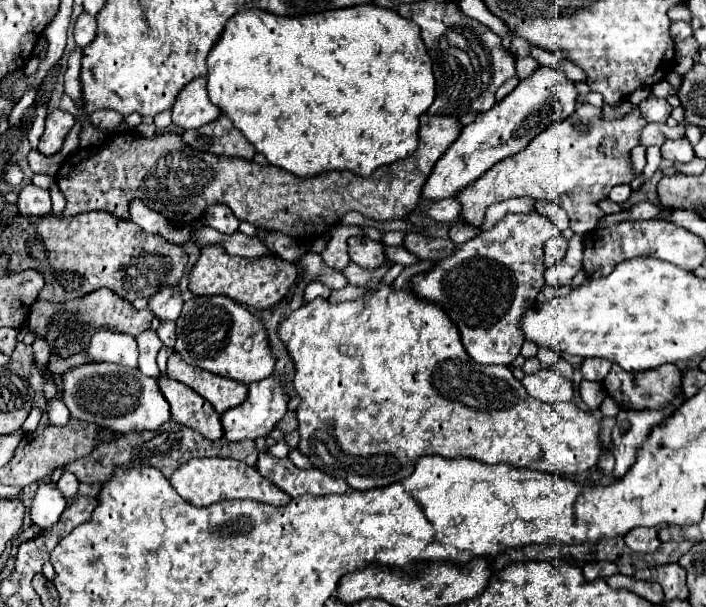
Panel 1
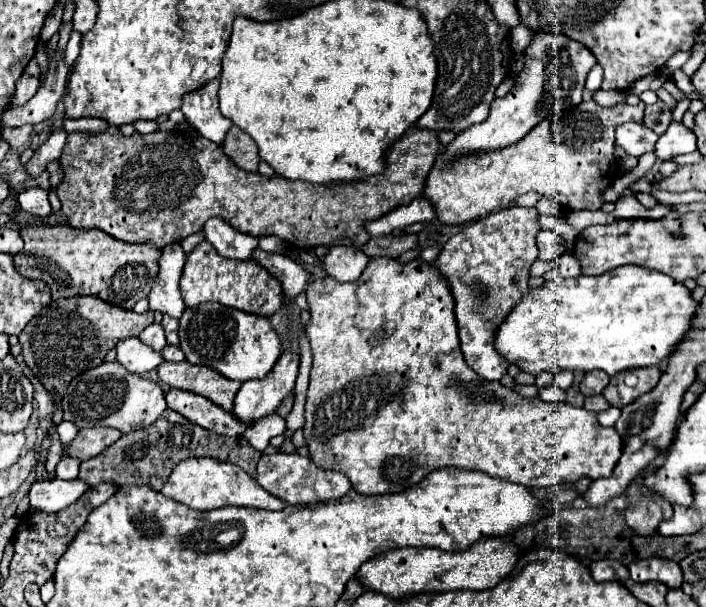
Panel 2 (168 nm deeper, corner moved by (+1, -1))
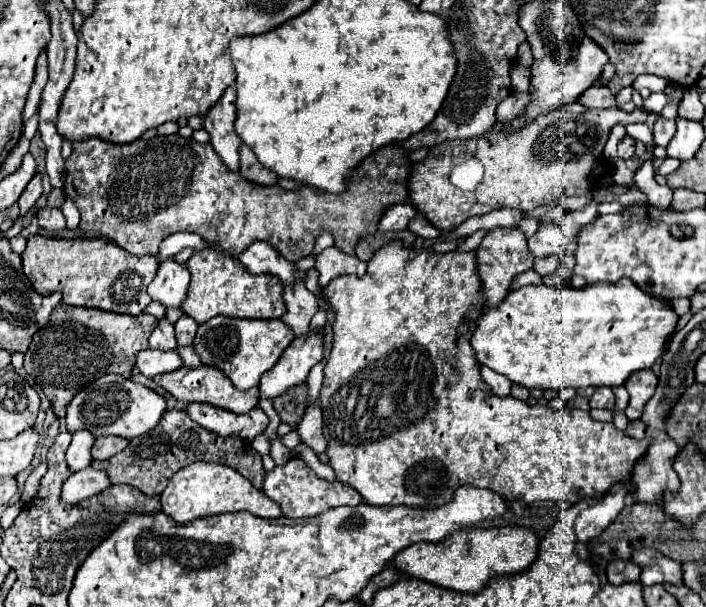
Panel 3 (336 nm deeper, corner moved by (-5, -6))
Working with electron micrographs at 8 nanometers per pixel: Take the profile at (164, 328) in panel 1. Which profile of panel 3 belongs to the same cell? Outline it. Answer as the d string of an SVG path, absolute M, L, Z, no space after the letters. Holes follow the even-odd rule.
M184 314L184 316L174 324L174 328L176 328L176 340L178 340L178 346L188 346L188 344L192 344L192 340L194 340L198 322L196 322L194 318L190 318L190 316Z

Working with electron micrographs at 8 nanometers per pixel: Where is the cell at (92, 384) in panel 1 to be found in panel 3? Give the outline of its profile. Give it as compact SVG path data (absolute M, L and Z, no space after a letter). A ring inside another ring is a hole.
M106 374L96 382L82 388L72 402L68 404L66 414L66 428L68 432L88 430L94 436L122 436L122 438L136 438L140 434L150 432L166 412L166 398L142 384L136 384L128 378L118 374Z

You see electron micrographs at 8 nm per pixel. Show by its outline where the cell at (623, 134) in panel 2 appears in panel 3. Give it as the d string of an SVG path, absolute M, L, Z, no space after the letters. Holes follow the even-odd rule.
M624 136L618 144L618 156L620 158L632 158L634 156L634 148L636 148L636 140L630 136Z

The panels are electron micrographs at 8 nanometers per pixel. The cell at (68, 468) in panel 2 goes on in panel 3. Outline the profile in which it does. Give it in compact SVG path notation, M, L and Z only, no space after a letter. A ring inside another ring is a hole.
M82 430L82 432L72 434L72 442L66 450L66 462L72 472L78 472L78 470L84 470L90 466L90 462L92 462L90 446L92 444L94 444L94 436L90 432Z

